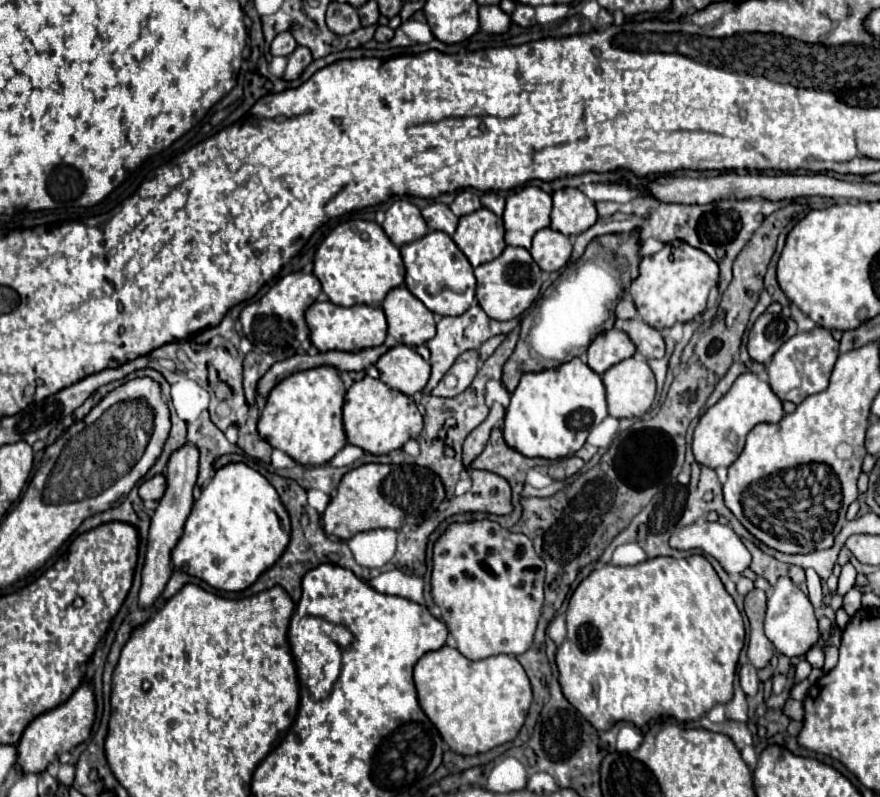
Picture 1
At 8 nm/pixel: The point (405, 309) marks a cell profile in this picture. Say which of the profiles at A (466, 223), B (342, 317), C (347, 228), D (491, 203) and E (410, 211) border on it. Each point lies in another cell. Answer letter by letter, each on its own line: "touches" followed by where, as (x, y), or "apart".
A: apart
B: touches (385, 320)
C: touches (390, 290)
D: apart
E: apart

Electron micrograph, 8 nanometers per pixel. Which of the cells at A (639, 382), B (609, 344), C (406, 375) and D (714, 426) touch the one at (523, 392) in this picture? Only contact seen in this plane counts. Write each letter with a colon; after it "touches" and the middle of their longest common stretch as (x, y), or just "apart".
A: touches (605, 394)
B: touches (591, 368)
C: apart
D: apart

